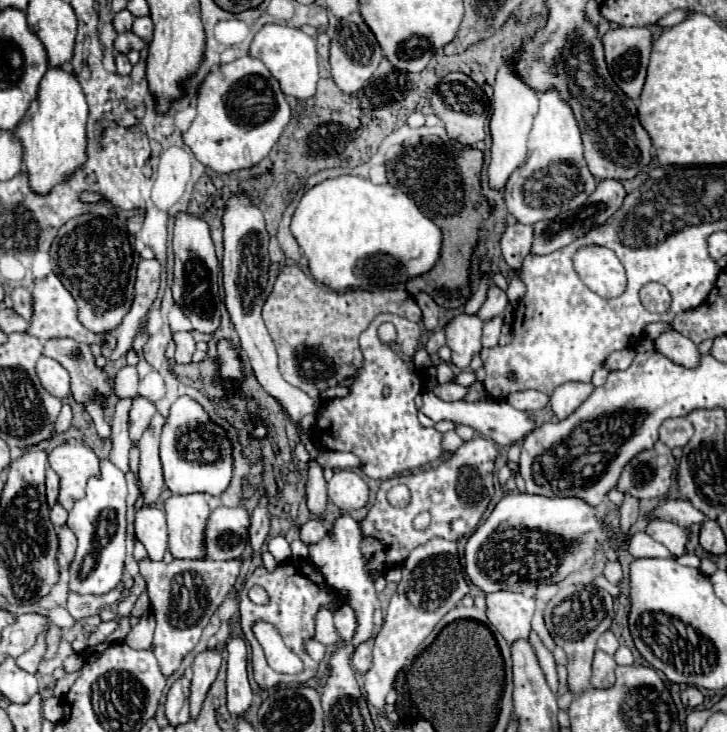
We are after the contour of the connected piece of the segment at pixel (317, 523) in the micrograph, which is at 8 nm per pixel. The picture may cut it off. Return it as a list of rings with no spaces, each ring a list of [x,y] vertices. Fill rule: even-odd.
[[[313,518],[313,520],[307,520],[303,526],[301,526],[301,540],[305,544],[315,544],[319,542],[323,536],[327,534],[327,528],[321,520]]]

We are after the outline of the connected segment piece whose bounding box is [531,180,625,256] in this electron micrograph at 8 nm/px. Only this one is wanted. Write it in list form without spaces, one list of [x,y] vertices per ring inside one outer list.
[[[601,180],[597,184],[597,190],[587,198],[587,202],[581,208],[577,208],[573,212],[567,212],[563,216],[557,216],[553,220],[541,220],[541,222],[537,222],[533,226],[535,228],[535,236],[533,236],[531,254],[535,254],[535,256],[551,254],[553,250],[571,244],[579,236],[585,236],[593,226],[603,224],[609,216],[613,216],[619,210],[623,198],[625,198],[625,190],[623,190],[623,184],[621,182],[617,182],[617,180]]]

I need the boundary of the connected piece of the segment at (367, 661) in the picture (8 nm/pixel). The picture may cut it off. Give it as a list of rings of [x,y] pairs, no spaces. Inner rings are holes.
[[[369,642],[359,644],[359,648],[355,648],[355,652],[353,652],[351,662],[357,668],[357,672],[361,672],[361,674],[367,672],[371,668],[371,644]]]

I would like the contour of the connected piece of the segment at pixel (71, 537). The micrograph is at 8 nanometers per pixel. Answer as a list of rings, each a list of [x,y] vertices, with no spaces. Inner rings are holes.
[[[63,526],[59,530],[59,554],[57,554],[57,562],[63,572],[71,566],[71,560],[75,558],[75,548],[77,548],[75,534],[67,526]]]

